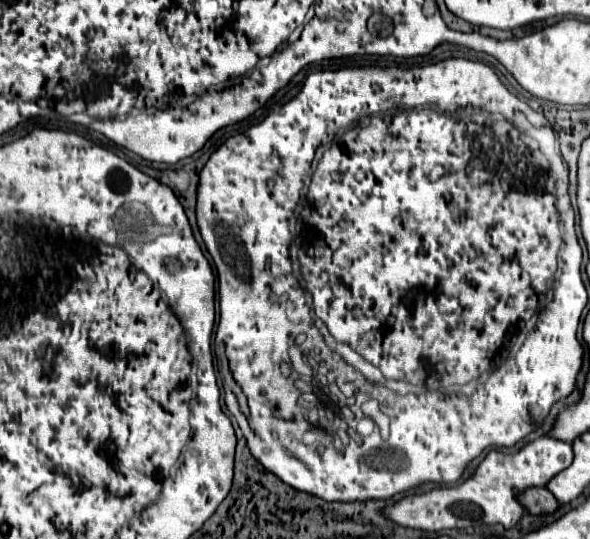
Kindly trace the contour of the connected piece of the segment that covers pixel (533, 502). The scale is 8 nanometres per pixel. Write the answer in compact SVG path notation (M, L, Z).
M528 488L518 500L530 514L552 514L560 508L560 502L548 488Z

